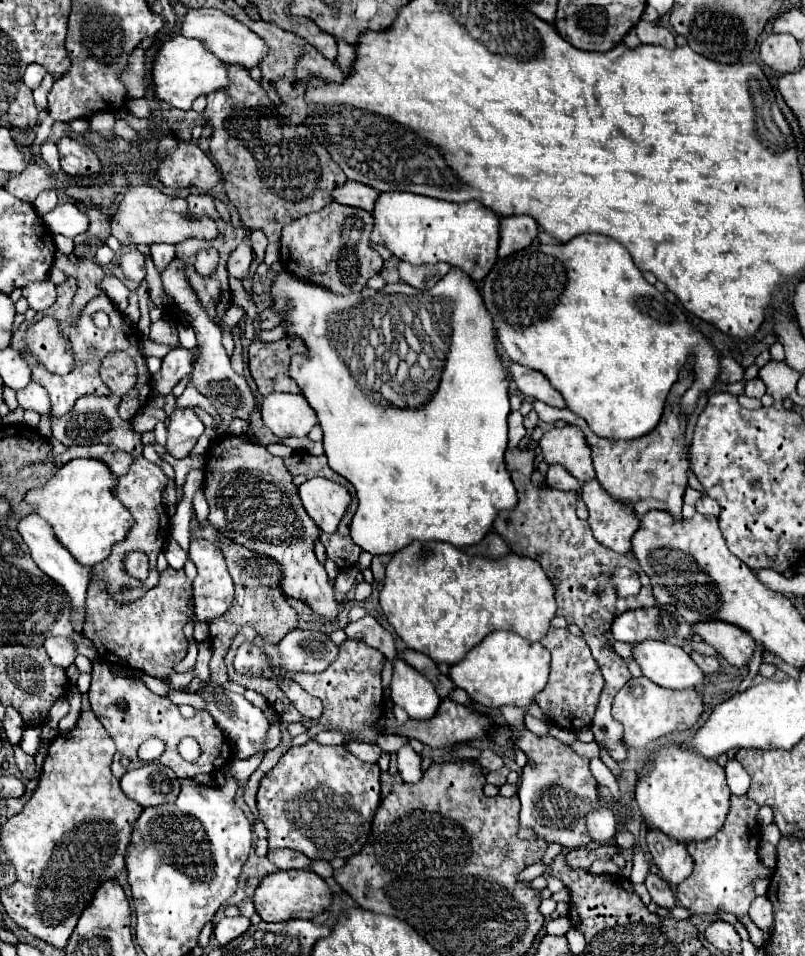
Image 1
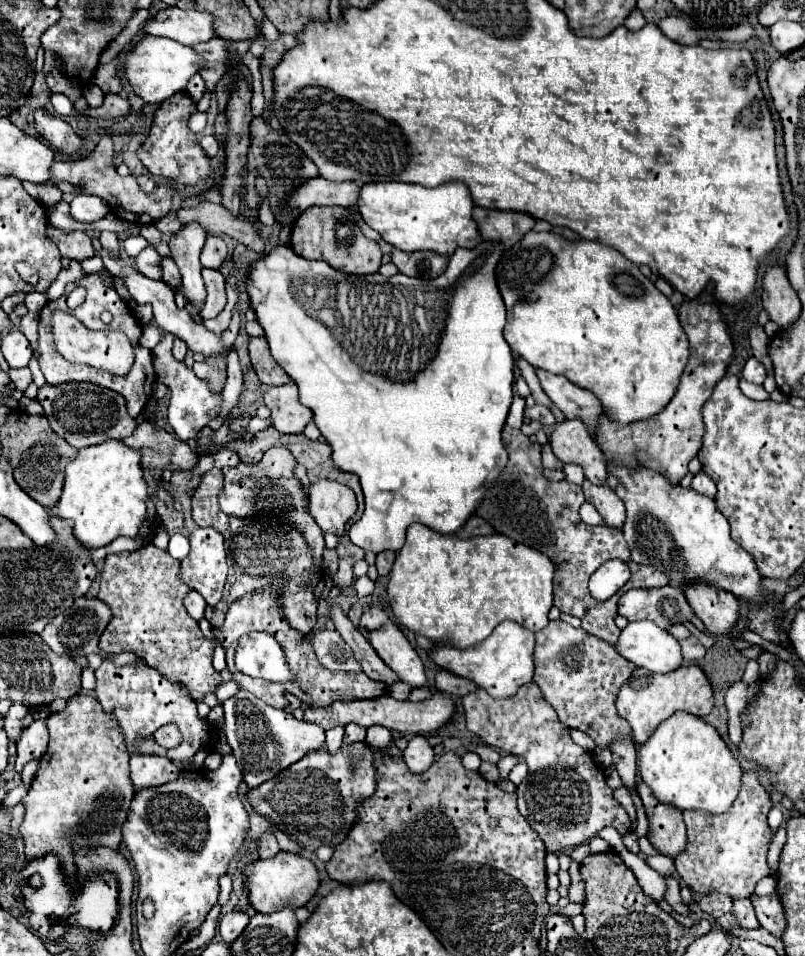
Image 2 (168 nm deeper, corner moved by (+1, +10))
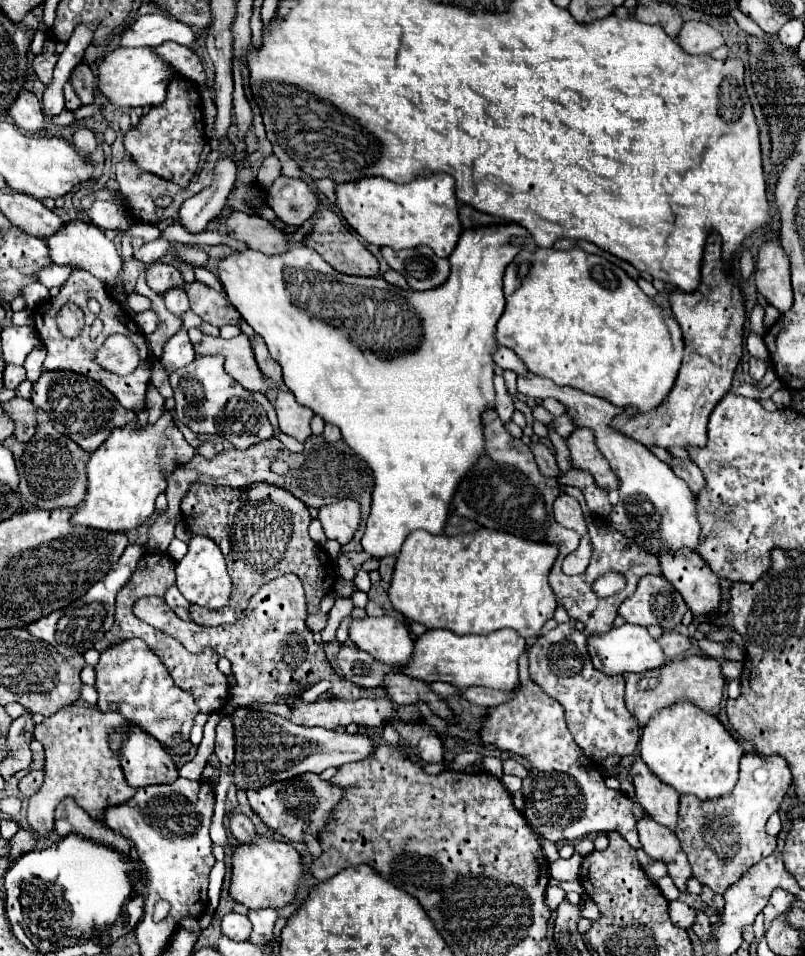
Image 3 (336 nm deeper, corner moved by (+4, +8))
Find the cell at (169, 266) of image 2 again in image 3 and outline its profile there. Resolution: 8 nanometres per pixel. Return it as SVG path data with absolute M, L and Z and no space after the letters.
M174 286L170 290L164 292L164 302L166 302L166 308L172 312L172 314L178 314L182 316L190 306L188 306L188 296L186 296L186 290L180 288L180 286Z

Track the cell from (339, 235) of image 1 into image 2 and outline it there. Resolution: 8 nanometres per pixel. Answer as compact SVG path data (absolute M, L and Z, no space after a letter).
M311 206L293 226L291 248L309 260L325 260L335 270L347 274L375 274L381 266L381 250L377 242L367 240L347 208L339 206Z

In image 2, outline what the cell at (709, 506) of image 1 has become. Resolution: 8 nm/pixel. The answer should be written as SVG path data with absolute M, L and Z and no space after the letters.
M697 472L697 474L693 476L693 480L691 480L691 488L693 488L695 492L699 492L699 494L709 496L709 498L713 498L715 492L717 492L713 480L711 480L705 472Z

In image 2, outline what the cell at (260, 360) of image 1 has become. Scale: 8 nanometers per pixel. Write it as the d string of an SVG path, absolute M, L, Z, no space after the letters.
M251 338L249 354L251 354L251 364L253 364L257 376L263 384L279 386L279 384L289 384L291 382L287 372L273 360L265 338Z

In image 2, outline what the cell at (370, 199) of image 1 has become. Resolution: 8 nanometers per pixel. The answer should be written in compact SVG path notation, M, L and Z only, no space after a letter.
M313 178L297 186L285 200L285 206L305 212L311 206L353 206L357 202L357 182L329 182L325 178Z

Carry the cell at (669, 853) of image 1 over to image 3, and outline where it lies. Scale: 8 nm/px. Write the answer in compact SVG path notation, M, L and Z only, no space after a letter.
M636 758L636 762L632 764L630 774L636 788L636 802L646 810L646 814L652 820L658 820L658 824L674 832L678 820L678 800L680 800L674 788L662 784L648 770L648 766L642 764L640 758Z

